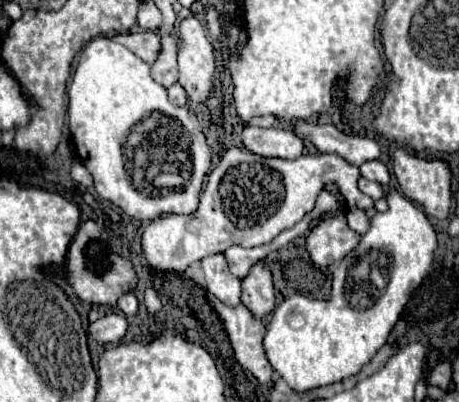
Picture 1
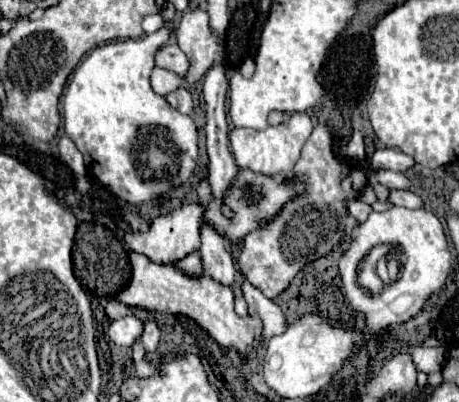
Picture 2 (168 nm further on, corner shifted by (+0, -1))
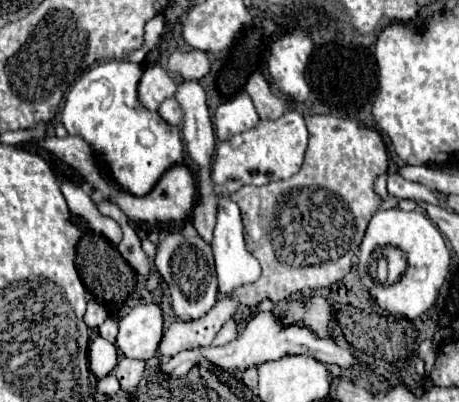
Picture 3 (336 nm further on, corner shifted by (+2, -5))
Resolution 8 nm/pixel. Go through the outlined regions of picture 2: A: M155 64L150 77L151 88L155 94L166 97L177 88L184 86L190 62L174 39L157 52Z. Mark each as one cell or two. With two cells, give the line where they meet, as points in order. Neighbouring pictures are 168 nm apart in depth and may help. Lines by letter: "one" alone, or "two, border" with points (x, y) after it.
A: two, border (156, 64), (158, 67), (173, 71), (183, 79)

